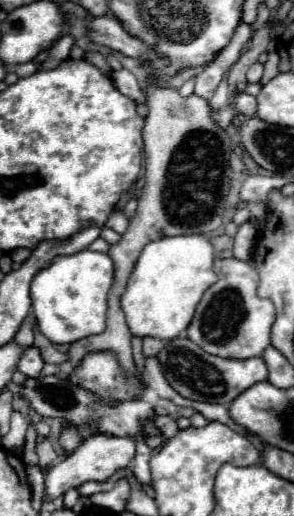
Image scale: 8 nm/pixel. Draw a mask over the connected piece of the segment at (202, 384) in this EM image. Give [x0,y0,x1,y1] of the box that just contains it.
[157,338,267,404]

